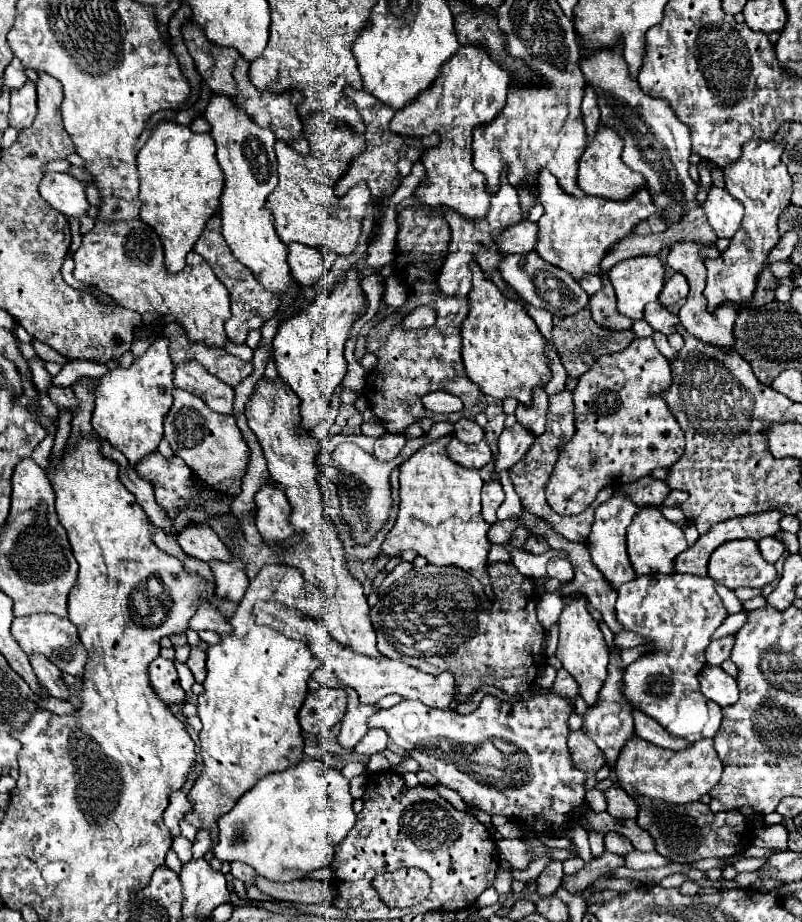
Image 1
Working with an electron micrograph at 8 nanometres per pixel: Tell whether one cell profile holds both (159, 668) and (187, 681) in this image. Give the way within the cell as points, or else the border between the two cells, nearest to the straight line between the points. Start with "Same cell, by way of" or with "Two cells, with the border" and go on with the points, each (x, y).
Two cells, with the border (173, 661), (173, 664), (175, 665), (179, 677), (181, 688), (183, 688), (183, 690), (185, 690), (185, 692), (187, 693)

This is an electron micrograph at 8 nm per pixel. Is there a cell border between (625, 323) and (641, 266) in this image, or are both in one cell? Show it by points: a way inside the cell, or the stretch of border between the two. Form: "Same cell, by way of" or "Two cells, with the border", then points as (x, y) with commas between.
Two cells, with the border (605, 272), (606, 277), (612, 284), (616, 296), (617, 310), (621, 314), (628, 316), (629, 318), (631, 318), (631, 320), (634, 321)

